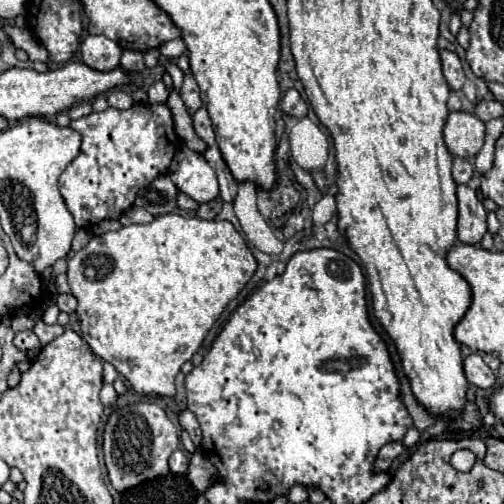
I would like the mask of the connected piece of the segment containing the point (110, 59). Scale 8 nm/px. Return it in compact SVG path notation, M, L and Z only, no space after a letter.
M88 36L82 42L82 62L94 70L112 70L120 64L122 48L106 36Z

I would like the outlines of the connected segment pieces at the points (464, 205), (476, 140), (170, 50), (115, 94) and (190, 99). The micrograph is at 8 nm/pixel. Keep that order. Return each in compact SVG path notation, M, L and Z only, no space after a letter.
M458 184L458 228L456 236L464 244L478 244L486 234L486 208L468 184Z
M450 112L444 124L444 142L452 156L474 158L484 144L484 122L470 112Z
M176 38L176 40L168 40L168 42L160 44L158 50L160 50L164 56L168 56L168 58L178 58L178 56L186 50L186 44L184 44L182 38Z
M112 90L112 92L108 94L108 104L110 104L112 108L126 110L126 108L130 108L130 106L134 104L134 100L132 100L130 94L126 94L126 92L122 92L122 90Z
M190 72L184 76L184 84L182 84L180 96L182 96L182 100L184 100L184 104L186 104L186 108L190 112L196 112L202 106L200 88L198 88L198 84L196 84L196 80L194 80L194 76Z

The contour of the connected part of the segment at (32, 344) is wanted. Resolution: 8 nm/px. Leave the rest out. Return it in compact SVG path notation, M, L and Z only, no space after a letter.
M24 330L24 332L18 332L14 336L14 344L16 348L20 350L40 350L40 340L36 338L36 334L32 330Z

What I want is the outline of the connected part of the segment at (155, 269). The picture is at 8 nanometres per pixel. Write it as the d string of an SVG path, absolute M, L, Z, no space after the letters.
M166 214L166 216L154 218L150 224L144 224L144 226L142 224L130 224L130 226L122 226L116 232L106 232L106 234L94 236L82 250L78 250L74 254L72 260L68 260L68 284L70 284L72 296L78 300L76 314L78 314L78 320L80 320L82 338L88 342L92 352L96 356L100 356L102 360L110 362L130 382L130 386L140 396L148 396L148 394L174 396L176 394L174 378L180 372L182 364L194 356L194 352L200 348L202 340L206 338L208 330L214 326L214 322L218 320L222 310L240 294L240 290L252 278L256 266L258 264L256 264L250 248L246 246L242 234L230 222L224 222L224 220L202 220L198 216L190 216L188 218L188 216L180 216L180 214Z

